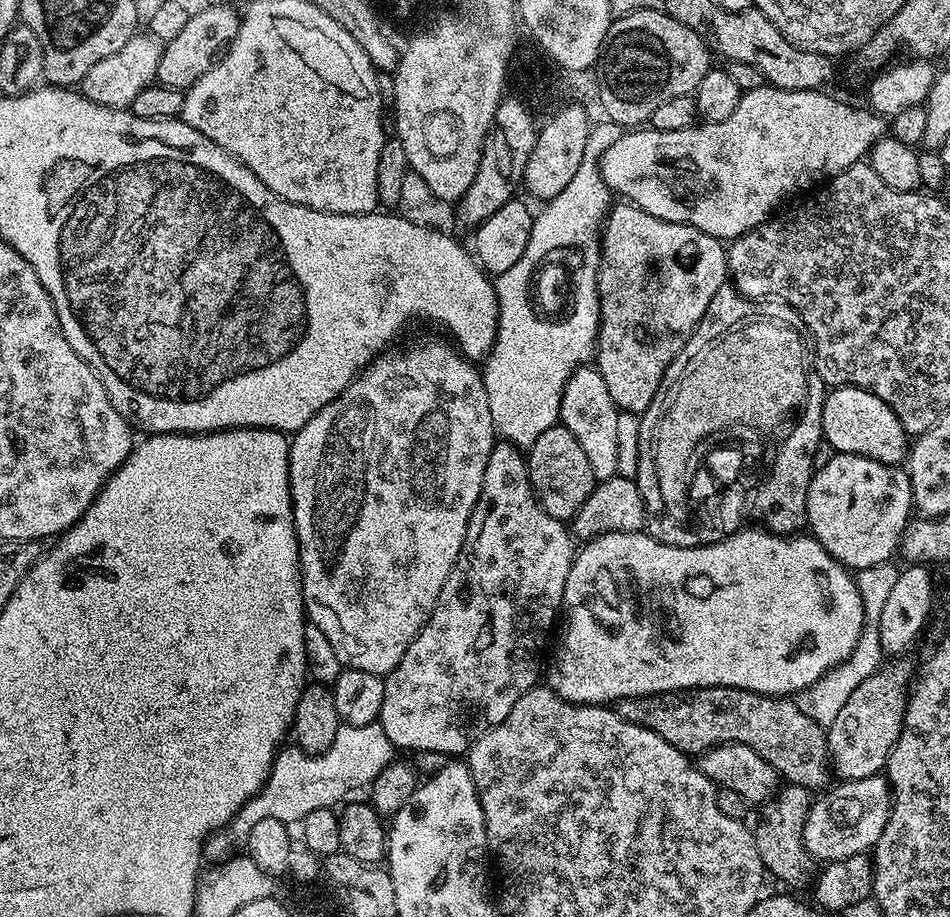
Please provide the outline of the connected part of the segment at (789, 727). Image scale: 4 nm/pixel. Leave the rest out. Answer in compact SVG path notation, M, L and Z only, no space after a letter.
M686 688L678 692L655 692L649 696L635 696L629 700L618 700L614 710L626 722L654 730L658 738L666 738L670 746L689 754L707 752L717 744L741 744L750 746L770 766L774 766L789 784L797 784L809 790L824 790L829 787L830 761L828 737L825 729L814 718L802 714L795 699L782 696L763 696L741 688Z

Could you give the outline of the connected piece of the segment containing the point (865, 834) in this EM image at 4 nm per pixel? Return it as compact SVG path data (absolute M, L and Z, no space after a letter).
M887 775L840 780L837 785L837 788L829 787L821 800L813 799L808 810L804 845L813 861L831 862L871 853L890 818L892 786Z

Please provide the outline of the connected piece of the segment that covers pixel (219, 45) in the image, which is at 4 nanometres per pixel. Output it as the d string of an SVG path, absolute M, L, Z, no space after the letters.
M212 4L201 12L193 11L183 29L163 45L156 80L171 88L187 90L194 82L198 82L198 78L202 78L202 74L206 74L213 57L232 43L240 29L241 19L241 13L235 12L228 4Z

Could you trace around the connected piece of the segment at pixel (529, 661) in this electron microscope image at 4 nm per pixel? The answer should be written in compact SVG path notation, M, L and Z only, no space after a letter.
M493 443L490 458L486 462L486 474L482 482L482 490L478 494L478 502L468 519L466 538L462 542L458 562L454 562L450 574L442 586L442 594L438 594L438 602L434 606L430 618L422 626L422 630L416 635L414 642L410 642L406 654L402 654L402 662L398 662L398 666L394 666L394 670L384 677L382 710L378 723L382 726L386 738L390 738L393 748L397 750L409 748L412 754L441 752L449 758L459 757L456 755L459 752L460 755L467 753L472 744L482 734L486 734L486 730L498 726L498 722L502 722L502 718L506 718L506 714L510 714L510 710L514 710L514 702L518 702L518 698L522 698L522 694L526 694L531 688L535 688L541 683L540 659L544 656L543 648L548 644L548 631L551 630L552 623L555 620L557 623L558 613L564 603L566 578L570 574L570 566L577 551L578 548L574 543L569 525L565 521L546 514L546 510L540 504L535 490L532 489L525 453L515 444Z

